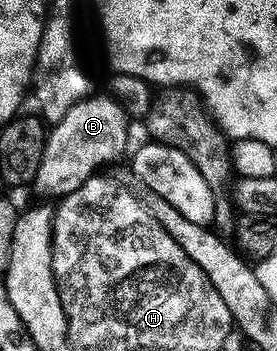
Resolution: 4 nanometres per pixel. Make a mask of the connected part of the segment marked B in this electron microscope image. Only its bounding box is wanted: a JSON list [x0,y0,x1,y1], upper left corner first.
[32,92,130,197]

